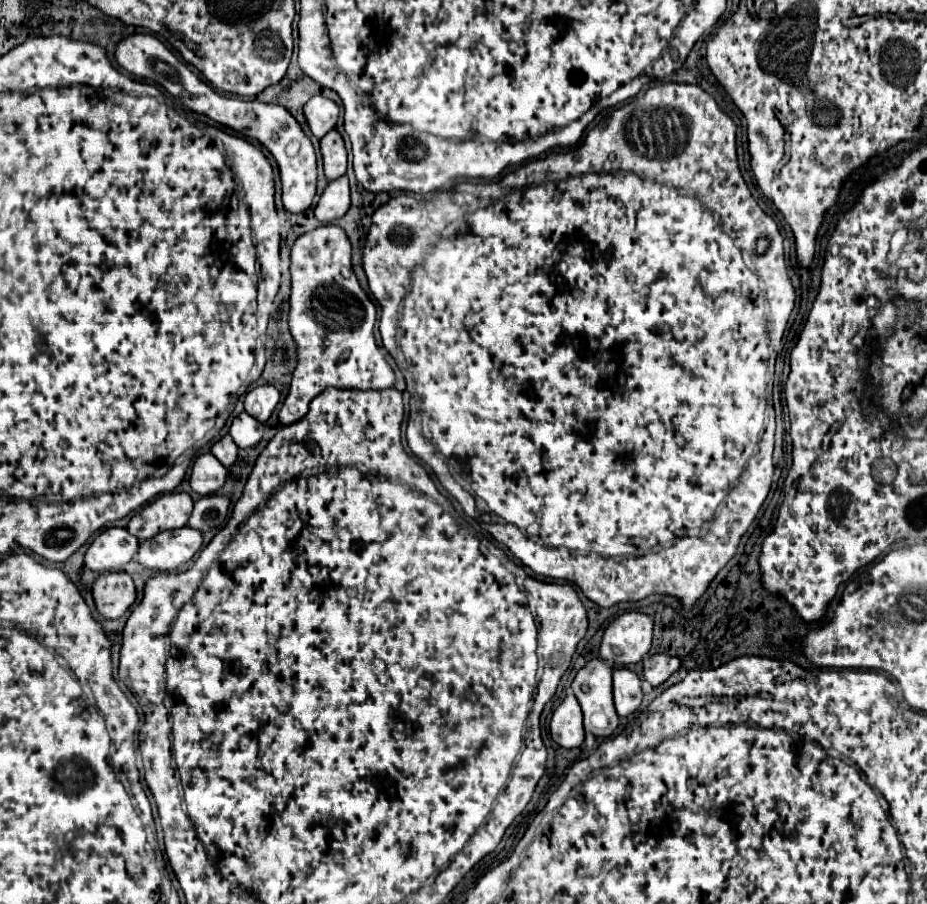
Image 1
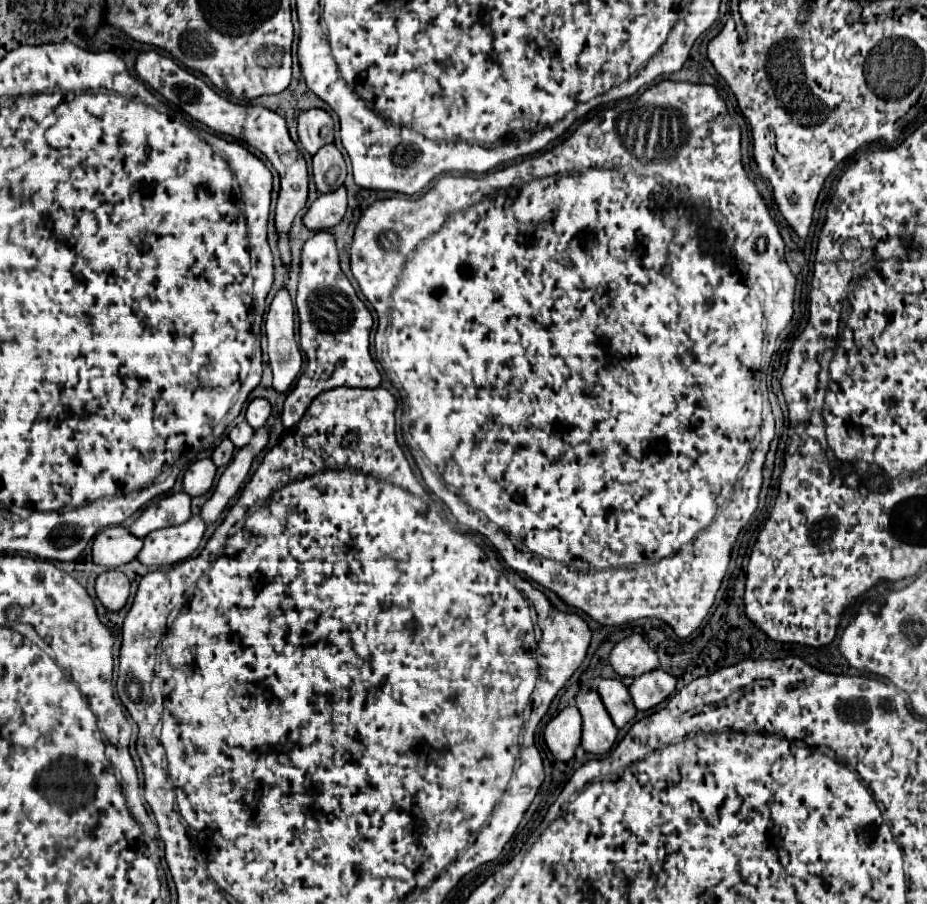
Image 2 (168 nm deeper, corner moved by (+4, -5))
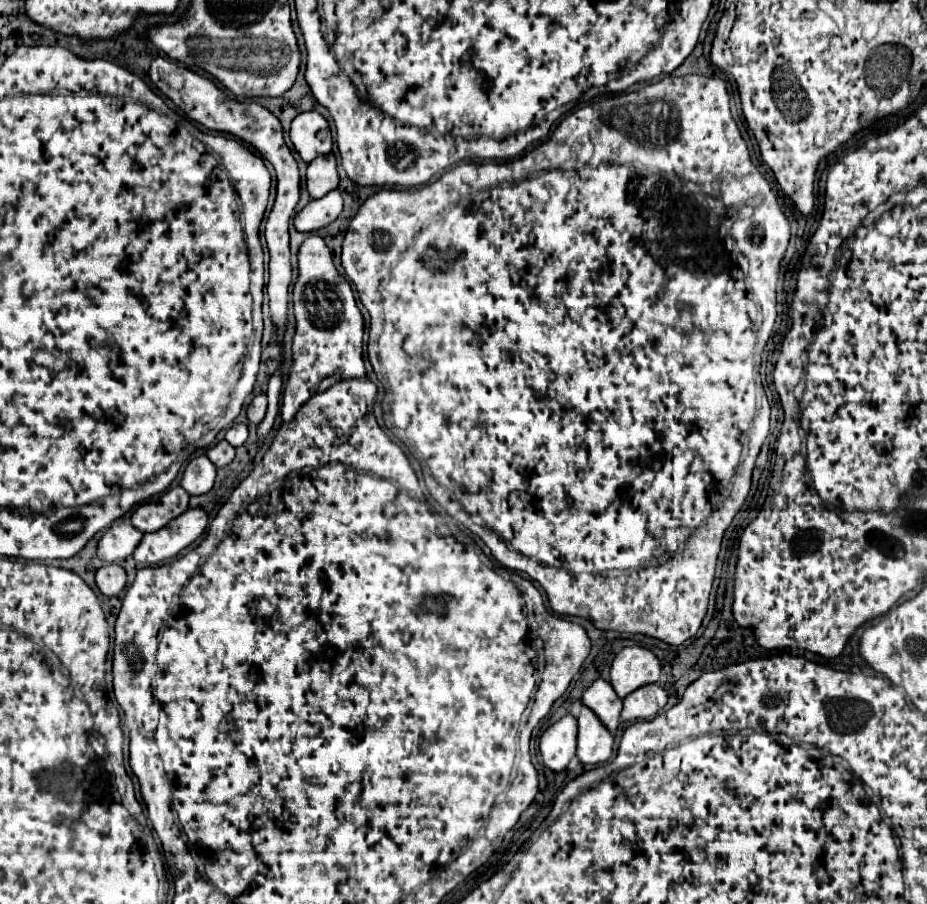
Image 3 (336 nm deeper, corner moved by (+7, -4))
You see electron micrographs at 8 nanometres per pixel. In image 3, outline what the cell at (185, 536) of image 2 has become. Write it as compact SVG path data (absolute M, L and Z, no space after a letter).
M188 509L180 517L172 519L164 529L144 533L140 545L134 551L134 559L144 565L168 561L194 543L204 533L206 525L208 513L204 509Z

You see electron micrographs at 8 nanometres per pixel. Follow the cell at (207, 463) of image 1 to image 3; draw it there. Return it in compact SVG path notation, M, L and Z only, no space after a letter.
M194 457L182 475L182 487L190 493L190 495L204 495L212 489L214 485L214 477L216 477L216 467L214 463L206 457Z

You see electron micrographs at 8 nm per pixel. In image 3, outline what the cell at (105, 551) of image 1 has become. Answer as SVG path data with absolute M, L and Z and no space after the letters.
M114 523L98 541L96 555L102 561L118 563L134 553L142 539L142 533L130 523Z

